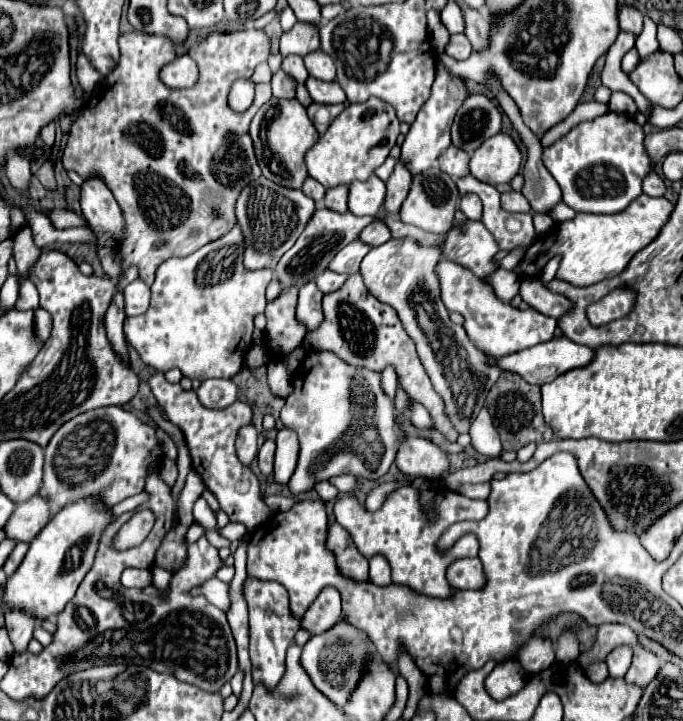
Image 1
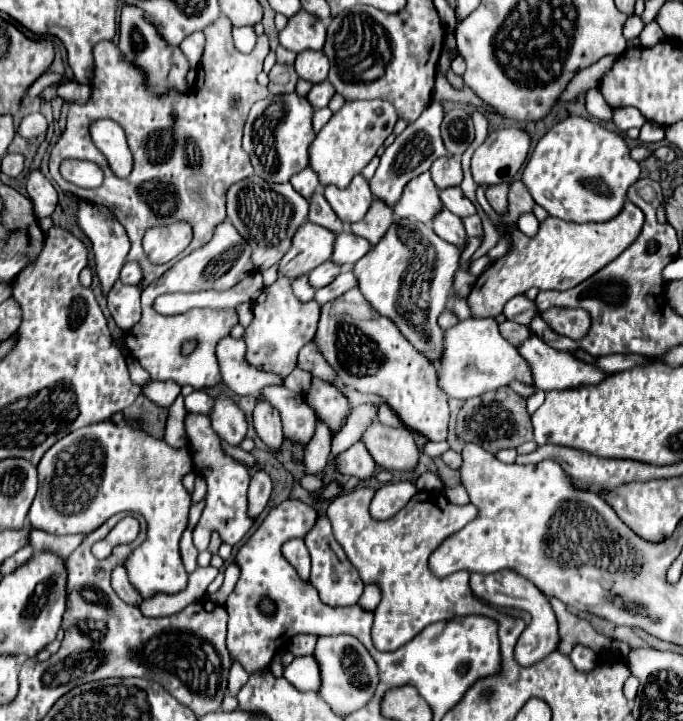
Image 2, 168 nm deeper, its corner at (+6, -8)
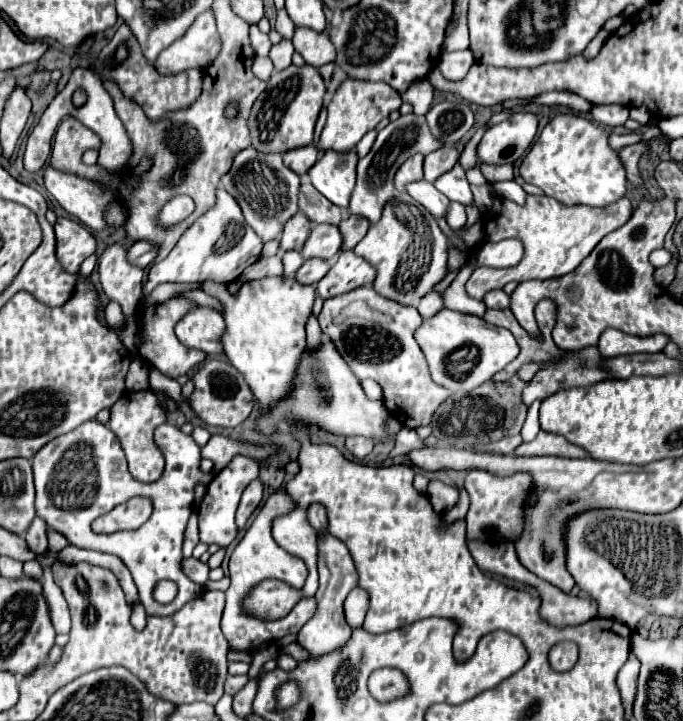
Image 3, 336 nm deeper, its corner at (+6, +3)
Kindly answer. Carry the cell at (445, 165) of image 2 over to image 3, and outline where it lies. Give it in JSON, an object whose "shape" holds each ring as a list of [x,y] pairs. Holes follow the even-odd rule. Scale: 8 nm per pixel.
{"shape":[[[445,146],[445,148],[439,148],[437,152],[427,154],[425,164],[423,164],[425,180],[435,182],[441,174],[449,172],[457,162],[459,162],[459,152],[453,146]]]}

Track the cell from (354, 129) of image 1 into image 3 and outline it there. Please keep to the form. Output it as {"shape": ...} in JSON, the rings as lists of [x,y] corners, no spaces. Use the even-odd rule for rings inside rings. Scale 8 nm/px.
{"shape":[[[347,78],[327,104],[327,122],[317,142],[319,152],[351,152],[369,130],[373,130],[393,110],[399,110],[401,104],[401,96],[385,82],[363,82]]]}

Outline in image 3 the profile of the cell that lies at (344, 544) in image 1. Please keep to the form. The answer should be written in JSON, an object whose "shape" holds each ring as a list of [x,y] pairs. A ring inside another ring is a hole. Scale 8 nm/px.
{"shape":[[[311,504],[307,508],[307,520],[319,534],[319,558],[317,558],[319,590],[315,594],[319,606],[317,606],[317,614],[301,628],[297,642],[305,650],[309,650],[311,656],[323,656],[323,654],[335,652],[337,648],[343,648],[345,640],[349,640],[349,636],[353,632],[345,620],[343,602],[345,602],[347,594],[357,586],[357,568],[355,568],[353,558],[349,556],[349,550],[345,548],[345,544],[341,544],[337,538],[327,534],[329,524],[327,524],[327,512],[325,512],[323,504]]]}

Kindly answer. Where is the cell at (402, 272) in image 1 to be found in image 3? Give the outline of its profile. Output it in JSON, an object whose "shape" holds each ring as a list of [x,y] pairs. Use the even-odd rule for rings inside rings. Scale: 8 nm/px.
{"shape":[[[397,194],[393,200],[389,200],[385,204],[381,220],[377,224],[371,224],[365,238],[355,246],[355,254],[365,258],[377,270],[373,290],[377,294],[381,294],[389,300],[401,302],[405,306],[417,306],[419,300],[425,294],[433,292],[433,288],[449,272],[449,268],[447,268],[447,258],[449,258],[449,240],[447,240],[447,236],[441,232],[437,220],[429,212],[425,212],[425,208],[421,208],[421,204],[417,204],[417,200],[413,200],[409,194]]]}

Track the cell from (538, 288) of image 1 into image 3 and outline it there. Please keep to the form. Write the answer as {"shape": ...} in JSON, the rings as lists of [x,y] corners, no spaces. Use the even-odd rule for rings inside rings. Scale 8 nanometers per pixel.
{"shape":[[[493,290],[483,298],[483,302],[487,304],[487,308],[509,308],[509,294],[505,294],[503,290]]]}

